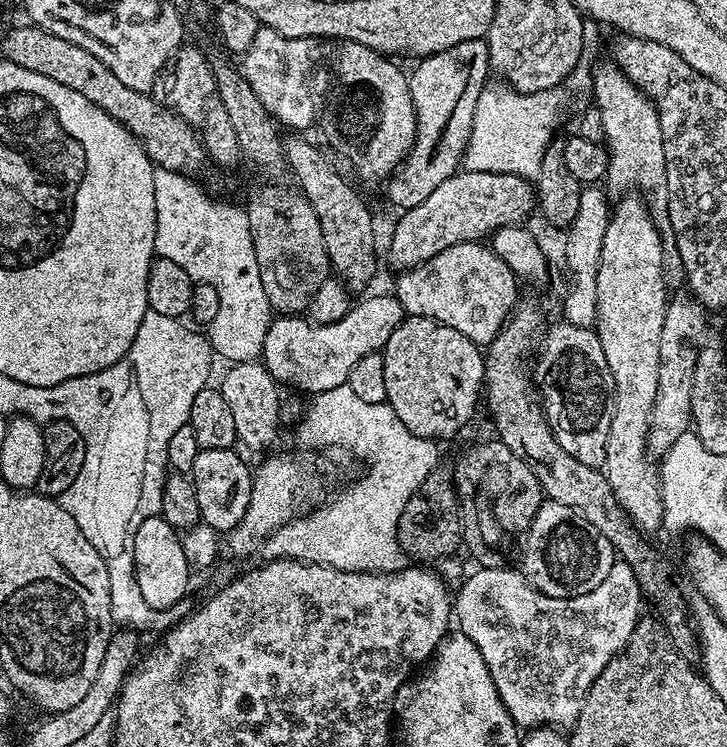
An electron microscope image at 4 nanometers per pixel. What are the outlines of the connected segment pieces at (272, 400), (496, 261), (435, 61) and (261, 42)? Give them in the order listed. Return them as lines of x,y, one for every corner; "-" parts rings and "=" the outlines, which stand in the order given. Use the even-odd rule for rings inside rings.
239,361
227,368
230,369
223,376
222,382
219,381
218,387
233,412
237,441
254,452
264,450
275,442
279,430
282,430
279,385
259,361
=
480,242
455,244
450,246
450,250
442,250
442,254
434,254
434,258
422,262
417,268
401,271
396,280
395,303
400,304
409,316
428,316
440,324
450,326
450,330
458,330
458,334
466,334
466,338
470,338
470,342
477,346
487,346
498,334
498,330
502,330
517,306
518,278
510,266
502,262
497,252
491,247
483,248
484,246
=
488,41
458,42
458,46
425,56
417,64
420,65
408,76
410,98
416,111
416,137
404,163
386,181
388,200
399,210
426,202
431,192
442,186
446,178
455,176
461,167
476,103
484,93
484,79
490,76
=
261,26
254,34
254,42
250,42
250,50
242,53
242,71
246,82
250,82
250,90
258,94
258,102
266,106
277,125
297,128
300,134
307,133
304,131
316,120
316,104
308,93
308,75
320,56
320,47
319,40
286,38
278,30

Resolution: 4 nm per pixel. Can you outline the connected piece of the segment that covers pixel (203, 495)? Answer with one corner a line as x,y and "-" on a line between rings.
201,448
198,458
194,458
194,466
190,473
194,482
194,494
198,494
198,510
201,521
221,534
227,534
232,531
234,526
238,526
238,522
242,522
242,518
246,514
246,506
250,506
250,490
254,472
251,467
248,469
247,462
238,453
236,448
227,448
226,450

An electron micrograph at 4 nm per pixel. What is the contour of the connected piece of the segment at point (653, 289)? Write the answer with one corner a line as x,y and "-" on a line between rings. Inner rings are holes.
636,194
619,197
606,226
597,276
597,314
594,331
602,342
602,354
606,354
606,366
610,366
610,378
614,378
614,406
610,418
610,434
606,438
606,458
603,473
614,490
614,498
626,510
633,524
645,534
652,534
664,522
660,470
648,450
648,423
650,410
654,410
654,394
658,394
658,350
662,342
664,315
668,309
670,294
664,274
664,247
662,238
652,221
648,205

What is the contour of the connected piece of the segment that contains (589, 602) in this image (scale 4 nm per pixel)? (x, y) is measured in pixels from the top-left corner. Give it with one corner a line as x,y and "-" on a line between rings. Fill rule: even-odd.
622,558
617,559
616,565
610,570
610,574
606,574
606,578
602,582
602,586
594,586
594,590
590,590
590,594
582,594
581,596
571,596
570,598
554,598
547,596
527,584
524,577
520,575
515,567
501,566
499,568
482,568
477,567
476,573
465,582
454,596
454,620
458,625
459,631
466,634
466,638
470,638
470,642
474,642
474,646
478,646
478,654
482,654
482,662
486,662
486,670
490,670
490,678
494,682
494,686
498,690
498,694
502,698
502,702
506,706
506,710
510,714
510,718
516,724
517,729
531,730
533,728
543,728
545,726
557,730
571,729
572,725
580,716
580,708
584,705
584,699
588,697
590,686
594,682
594,678
598,678
598,674
602,674
602,670
606,670
606,666
616,655
628,645
628,639
634,634
636,624
642,618
640,612
640,600
642,604
642,593
638,586
638,578
634,574
634,570
630,570
630,566

